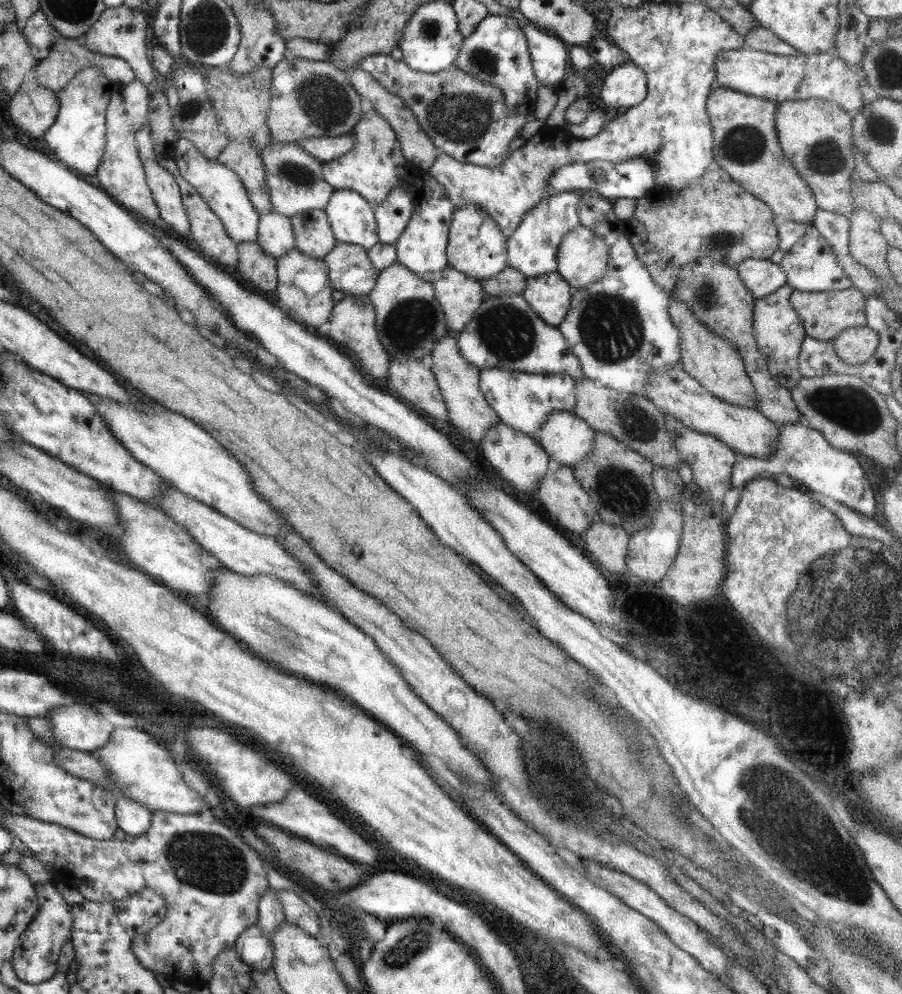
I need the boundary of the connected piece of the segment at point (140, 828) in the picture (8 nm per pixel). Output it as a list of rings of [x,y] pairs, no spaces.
[[[119,798],[115,804],[115,817],[117,825],[128,836],[142,836],[151,827],[150,812],[135,800]]]

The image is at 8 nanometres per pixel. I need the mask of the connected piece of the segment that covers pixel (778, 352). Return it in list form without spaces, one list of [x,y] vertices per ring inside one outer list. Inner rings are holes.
[[[785,285],[782,288],[778,288],[777,292],[770,294],[768,297],[754,302],[754,334],[757,345],[762,351],[762,356],[766,360],[770,374],[773,376],[776,374],[788,374],[788,376],[792,376],[792,372],[794,372],[794,376],[796,376],[796,378],[778,378],[777,383],[784,386],[784,388],[796,386],[803,377],[798,370],[798,357],[800,357],[801,346],[807,334],[798,313],[794,310],[790,302],[789,297],[794,292],[789,285]]]

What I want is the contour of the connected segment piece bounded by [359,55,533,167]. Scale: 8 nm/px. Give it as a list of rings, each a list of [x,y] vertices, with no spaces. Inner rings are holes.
[[[370,55],[359,64],[362,70],[369,72],[390,94],[398,96],[414,113],[420,128],[433,140],[441,153],[450,155],[460,162],[477,164],[480,166],[497,167],[510,154],[511,142],[518,138],[522,125],[533,118],[529,114],[520,114],[509,110],[504,104],[503,94],[499,88],[485,80],[478,80],[454,66],[436,74],[416,72],[403,60],[395,60],[391,55]]]

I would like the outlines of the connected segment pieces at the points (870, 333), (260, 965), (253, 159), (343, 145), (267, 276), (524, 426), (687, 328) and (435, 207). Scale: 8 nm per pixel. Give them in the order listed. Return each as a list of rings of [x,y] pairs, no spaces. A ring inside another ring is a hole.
[[[867,326],[845,329],[833,341],[837,356],[848,366],[860,366],[874,357],[878,334]]]
[[[254,926],[244,930],[233,949],[239,959],[258,974],[264,973],[268,967],[273,966],[274,947],[272,940],[264,937],[262,930],[258,927]]]
[[[232,140],[216,161],[239,176],[259,215],[274,209],[266,184],[261,150],[251,144]]]
[[[346,133],[339,137],[305,138],[302,142],[294,143],[324,163],[348,154],[355,146],[355,138]]]
[[[238,243],[238,272],[240,278],[246,284],[259,292],[276,292],[277,288],[277,260],[262,251],[262,247],[256,243]]]
[[[496,368],[480,372],[479,387],[486,402],[501,422],[522,434],[535,437],[553,412],[574,410],[576,381],[567,374],[512,373]]]
[[[670,300],[669,313],[681,332],[680,362],[683,370],[722,402],[756,409],[759,406],[759,398],[736,347],[704,326],[684,303]]]
[[[428,171],[422,172],[422,176],[414,182],[412,188],[413,213],[398,243],[394,245],[397,262],[411,270],[418,278],[432,283],[442,276],[448,266],[447,245],[455,208],[444,187],[438,184]]]

